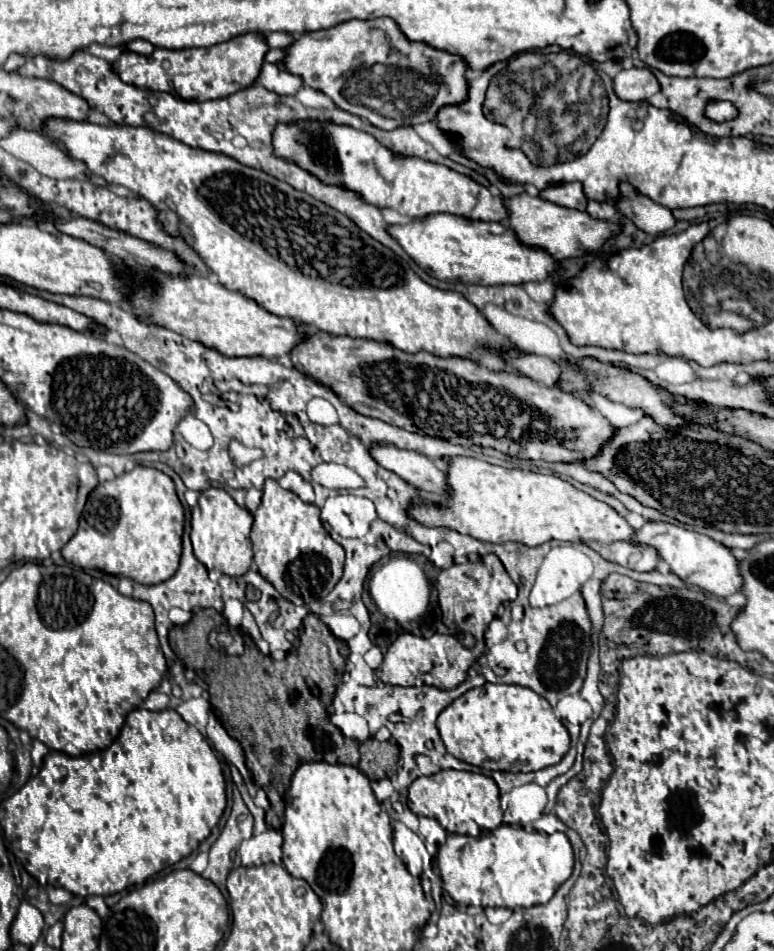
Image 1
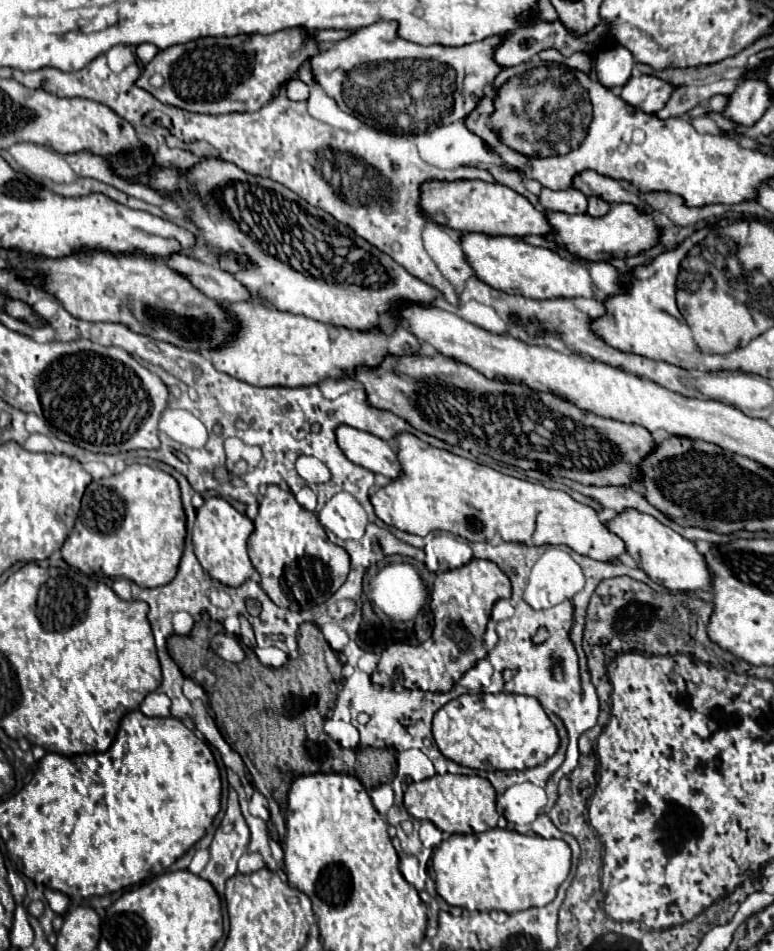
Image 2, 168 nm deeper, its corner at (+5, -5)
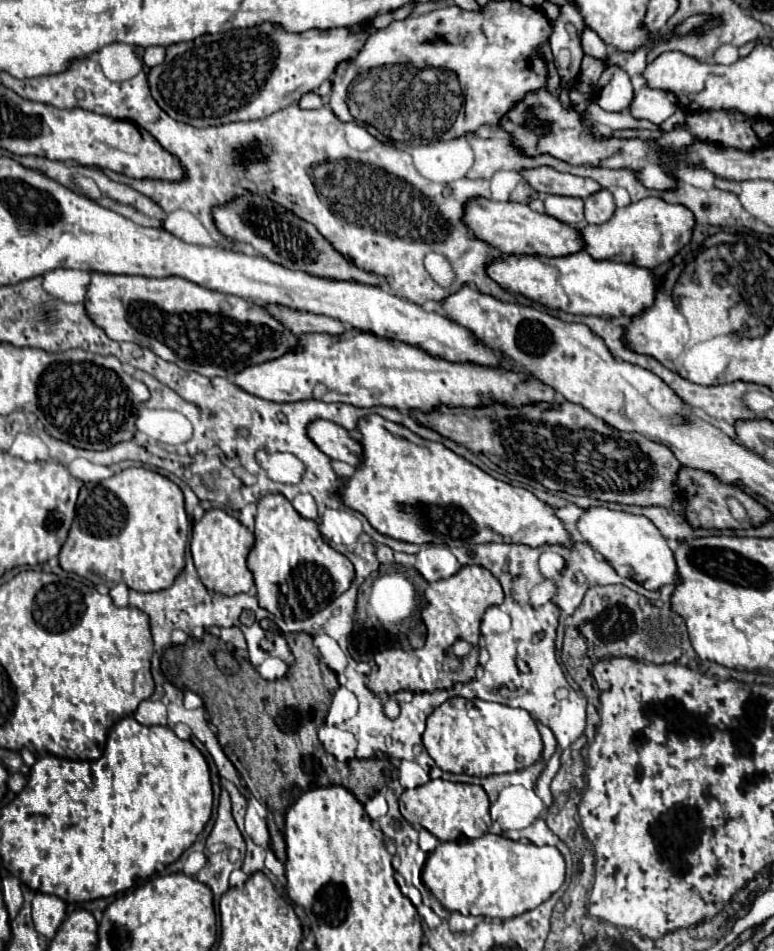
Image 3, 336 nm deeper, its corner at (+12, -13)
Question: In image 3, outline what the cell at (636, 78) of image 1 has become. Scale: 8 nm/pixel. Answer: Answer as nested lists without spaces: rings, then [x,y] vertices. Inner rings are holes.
[[[642,86],[638,92],[634,92],[632,106],[628,110],[634,118],[644,118],[654,124],[662,124],[678,110],[678,100],[672,92]]]

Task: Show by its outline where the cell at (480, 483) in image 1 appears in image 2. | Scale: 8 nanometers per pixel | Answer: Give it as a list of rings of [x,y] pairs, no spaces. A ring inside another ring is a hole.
[[[409,432],[397,434],[395,442],[401,476],[375,490],[369,498],[375,514],[387,526],[417,536],[445,530],[469,542],[489,542],[499,532],[505,542],[523,542],[527,546],[565,544],[577,554],[601,562],[617,560],[625,552],[623,540],[607,530],[597,512],[575,502],[563,490],[549,490],[539,482],[501,474],[453,452],[433,448]]]

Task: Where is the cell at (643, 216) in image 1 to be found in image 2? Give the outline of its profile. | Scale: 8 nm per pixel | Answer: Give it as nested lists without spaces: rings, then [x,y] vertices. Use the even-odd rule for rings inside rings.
[[[583,170],[577,174],[571,182],[571,188],[583,192],[585,196],[599,196],[609,204],[619,204],[619,202],[631,202],[639,208],[645,208],[645,204],[631,192],[623,190],[621,184],[609,176],[603,176],[595,170]]]

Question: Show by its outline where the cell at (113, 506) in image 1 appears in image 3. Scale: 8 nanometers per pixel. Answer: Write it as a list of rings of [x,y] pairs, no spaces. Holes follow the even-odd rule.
[[[126,468],[108,480],[82,486],[76,506],[76,518],[58,560],[62,570],[74,572],[82,578],[92,572],[108,582],[124,582],[130,590],[136,592],[158,592],[172,586],[174,578],[184,568],[190,526],[184,512],[182,490],[172,480],[152,470]]]

